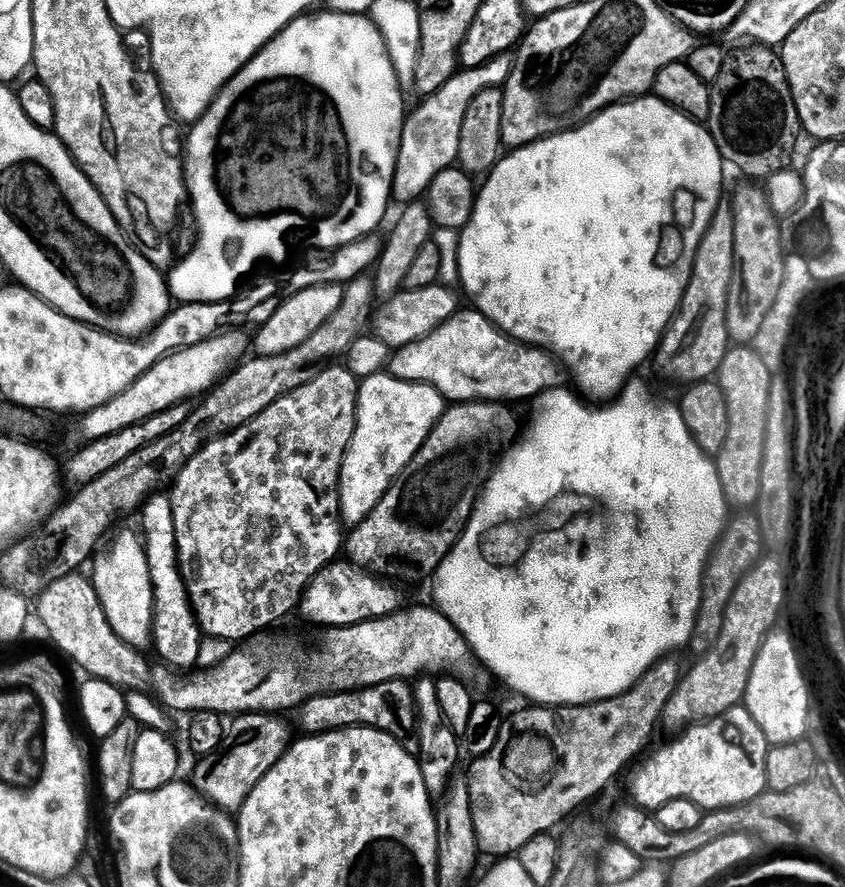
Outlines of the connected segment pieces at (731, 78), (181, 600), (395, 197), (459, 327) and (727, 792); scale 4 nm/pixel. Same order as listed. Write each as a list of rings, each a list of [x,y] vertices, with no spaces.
[[[748,46],[731,57],[722,78],[712,88],[712,105],[706,121],[721,156],[729,165],[760,182],[793,167],[802,125],[794,94],[779,51]]]
[[[153,494],[144,501],[144,528],[142,539],[146,550],[146,562],[150,566],[152,593],[155,598],[153,608],[153,645],[163,663],[170,668],[185,672],[195,669],[202,652],[203,633],[200,631],[184,578],[180,573],[180,555],[176,549],[174,530],[174,510],[172,497],[168,494]]]
[[[505,54],[503,56],[495,56],[491,62],[482,65],[480,68],[467,68],[457,71],[456,76],[450,78],[450,82],[446,82],[446,86],[442,86],[442,90],[434,93],[433,96],[427,97],[421,103],[424,105],[417,110],[414,116],[409,115],[405,119],[404,133],[400,139],[400,149],[398,150],[396,169],[392,179],[392,200],[395,203],[398,202],[400,206],[407,206],[423,201],[427,197],[430,182],[434,182],[434,178],[438,178],[438,174],[442,174],[442,170],[453,167],[459,161],[462,118],[466,118],[466,110],[479,96],[506,85],[509,76],[512,74],[513,63],[513,57]]]
[[[475,310],[459,311],[418,343],[395,349],[390,361],[391,375],[415,384],[429,384],[431,388],[438,389],[448,402],[513,402],[528,400],[531,396],[539,398],[553,388],[561,387],[560,370],[562,364],[551,352],[505,336],[492,321]]]
[[[744,706],[731,708],[713,720],[706,720],[703,724],[691,725],[681,731],[673,744],[660,748],[640,769],[632,780],[632,796],[639,807],[645,810],[655,810],[666,806],[666,802],[675,800],[689,800],[701,810],[715,810],[717,808],[732,808],[736,804],[745,804],[758,798],[766,791],[766,758],[770,747],[766,734],[760,729],[758,722]]]

